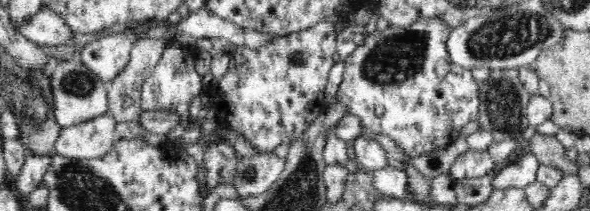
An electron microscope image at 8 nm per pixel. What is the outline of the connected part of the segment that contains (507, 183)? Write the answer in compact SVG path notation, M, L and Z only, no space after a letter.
M527 151L516 163L508 164L497 174L492 174L492 189L525 188L536 180L539 167L535 154Z

